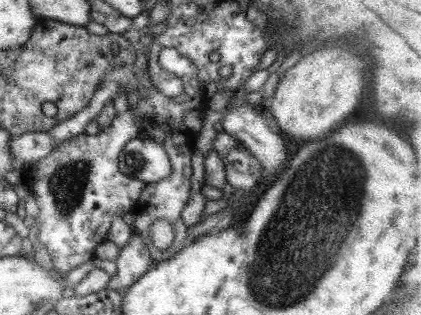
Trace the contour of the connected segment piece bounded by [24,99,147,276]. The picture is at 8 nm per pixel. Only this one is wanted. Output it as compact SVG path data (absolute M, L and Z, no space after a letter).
M130 99L130 109L117 114L113 124L96 136L87 133L66 140L48 156L38 161L37 168L26 172L24 182L38 202L38 240L50 253L55 268L66 276L70 270L88 262L95 256L98 245L107 240L116 215L129 217L147 184L126 177L119 169L122 148L142 133L144 124L135 112Z

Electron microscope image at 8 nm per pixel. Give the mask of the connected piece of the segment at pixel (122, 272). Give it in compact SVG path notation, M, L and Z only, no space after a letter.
M134 234L117 256L117 273L110 279L108 288L125 293L147 270L155 265L143 239Z

